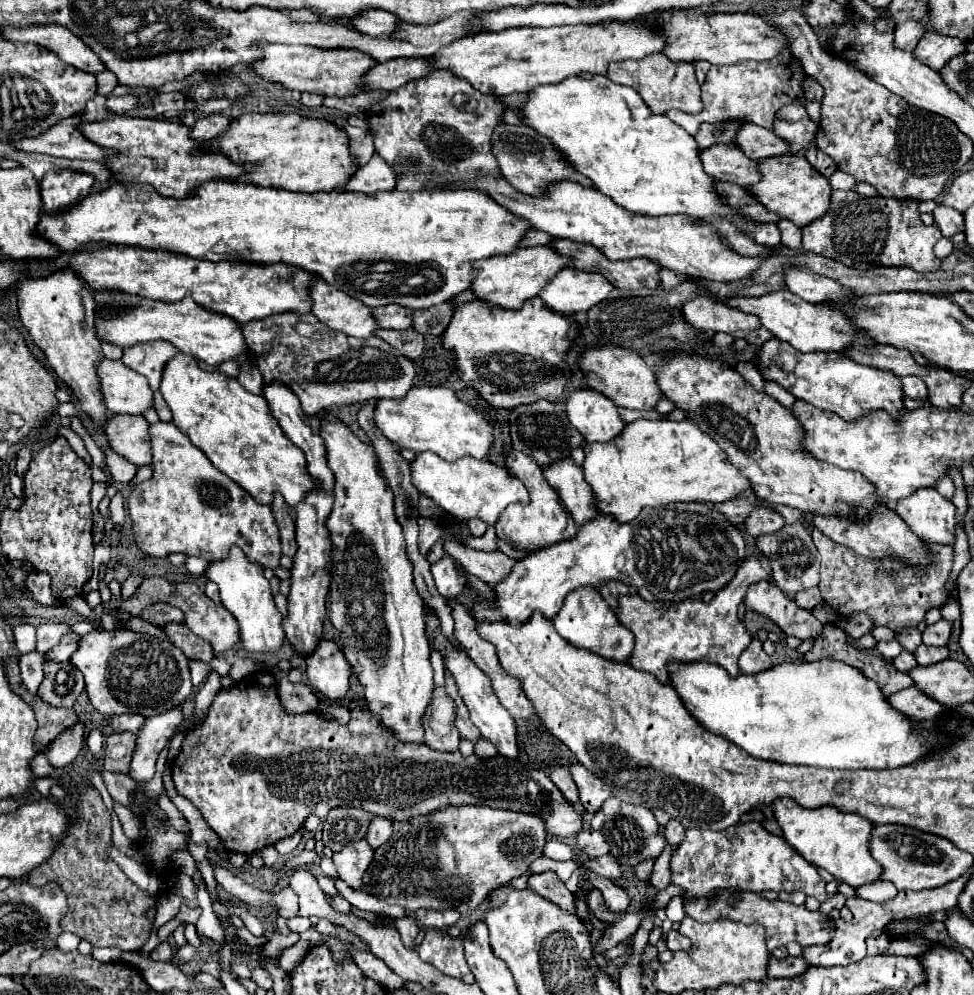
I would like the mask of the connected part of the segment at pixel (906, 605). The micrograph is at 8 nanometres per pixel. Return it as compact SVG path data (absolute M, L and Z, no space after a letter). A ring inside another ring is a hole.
M818 529L812 531L812 539L822 555L820 585L818 585L822 599L842 617L850 617L854 613L866 613L872 617L874 625L886 625L892 631L900 631L906 627L916 627L924 619L924 613L928 609L944 607L950 597L946 591L946 581L952 569L952 549L940 549L940 545L928 545L930 551L946 553L946 563L938 561L930 569L926 569L926 575L916 575L908 567L882 571L880 561L872 561L850 553L848 547L834 543Z

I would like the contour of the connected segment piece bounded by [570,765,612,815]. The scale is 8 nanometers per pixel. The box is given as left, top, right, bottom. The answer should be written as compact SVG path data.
M582 765L570 767L570 773L572 773L572 777L574 777L576 785L578 785L580 803L586 809L586 813L590 813L590 815L598 813L600 807L604 805L604 801L612 797L612 789L600 777L590 773Z

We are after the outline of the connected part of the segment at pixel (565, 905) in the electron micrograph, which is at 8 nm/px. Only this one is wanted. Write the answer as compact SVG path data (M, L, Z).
M544 871L544 873L532 875L528 879L528 885L526 887L530 891L538 893L540 897L548 899L550 903L558 905L562 911L576 915L576 899L574 899L574 893L570 893L566 889L566 885L552 871Z

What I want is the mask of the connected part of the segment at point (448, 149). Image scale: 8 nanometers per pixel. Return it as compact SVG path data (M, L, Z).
M436 69L428 73L424 79L410 81L408 85L392 91L386 99L376 103L372 109L368 109L368 123L370 133L374 137L374 145L378 155L388 165L400 165L400 177L398 177L398 191L424 191L430 185L436 185L434 181L438 177L450 175L450 189L462 187L468 181L476 181L478 175L490 175L494 179L500 179L500 167L492 153L492 131L504 123L504 111L506 105L500 101L498 95L492 93L480 93L474 89L468 81L462 77L456 77L448 69Z

